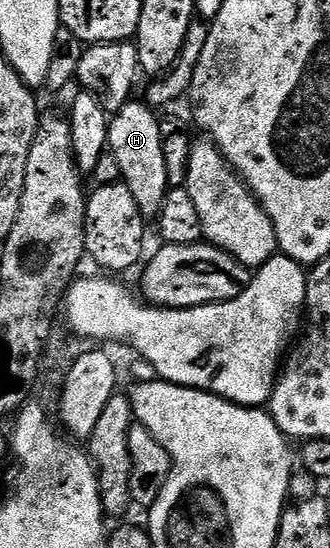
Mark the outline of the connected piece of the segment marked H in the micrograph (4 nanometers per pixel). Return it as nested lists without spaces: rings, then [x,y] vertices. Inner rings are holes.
[[[131,102],[113,113],[108,151],[116,158],[122,175],[121,183],[126,184],[128,190],[132,190],[132,198],[136,198],[136,206],[140,206],[142,217],[156,218],[171,187],[168,182],[168,169],[164,166],[162,125],[159,117],[154,117],[155,109],[142,104]]]

